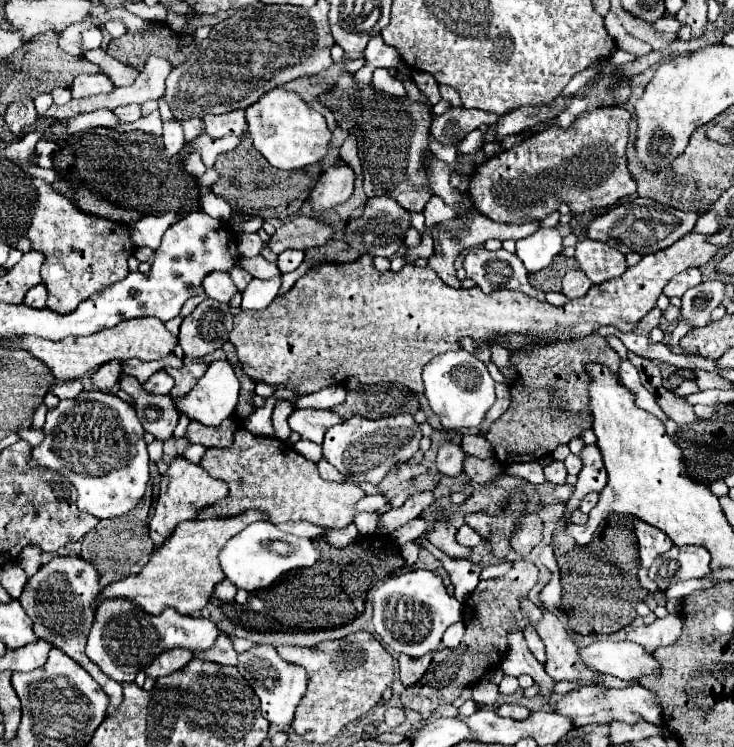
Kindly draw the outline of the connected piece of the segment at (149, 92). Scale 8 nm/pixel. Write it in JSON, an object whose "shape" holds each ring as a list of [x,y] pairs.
{"shape":[[[150,56],[144,70],[140,72],[136,84],[132,86],[122,86],[116,88],[110,94],[102,94],[102,96],[90,96],[90,98],[82,98],[82,100],[70,100],[64,106],[52,106],[46,112],[46,118],[54,118],[54,120],[66,120],[74,114],[82,114],[82,112],[94,112],[98,108],[108,108],[114,110],[116,106],[122,104],[142,104],[146,100],[158,100],[164,94],[164,80],[168,78],[172,70],[172,64],[164,58],[158,56]]]}

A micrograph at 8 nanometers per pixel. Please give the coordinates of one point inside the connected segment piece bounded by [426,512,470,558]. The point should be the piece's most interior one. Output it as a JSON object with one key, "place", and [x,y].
{"place":[443,535]}

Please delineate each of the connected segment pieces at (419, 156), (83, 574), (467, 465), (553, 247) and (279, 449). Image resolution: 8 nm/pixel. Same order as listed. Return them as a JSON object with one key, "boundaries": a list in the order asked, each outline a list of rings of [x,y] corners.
{"boundaries":[[[[414,70],[414,82],[418,86],[418,90],[424,94],[424,102],[412,102],[408,96],[396,98],[396,96],[386,96],[382,92],[376,92],[372,88],[372,84],[360,86],[358,80],[354,78],[354,74],[340,74],[334,82],[334,86],[320,94],[320,102],[334,112],[336,116],[336,124],[338,128],[342,128],[346,134],[354,134],[356,142],[358,142],[358,156],[364,168],[364,190],[366,196],[390,196],[394,198],[400,206],[404,206],[410,212],[424,212],[424,206],[428,204],[428,200],[434,196],[432,188],[430,188],[430,180],[426,176],[426,158],[432,154],[428,148],[428,114],[432,118],[430,106],[440,102],[440,92],[438,92],[438,84],[434,80],[434,76]]],[[[54,556],[48,564],[40,566],[40,570],[28,578],[22,594],[20,594],[20,604],[26,610],[26,614],[34,622],[34,634],[38,640],[50,640],[50,644],[62,652],[66,652],[72,660],[76,660],[80,666],[84,666],[90,676],[100,684],[100,688],[108,694],[110,704],[108,704],[108,714],[114,714],[118,704],[122,704],[122,686],[114,680],[110,680],[94,662],[88,660],[84,654],[84,644],[88,638],[88,632],[94,622],[94,604],[100,594],[98,586],[98,572],[92,564],[88,564],[82,558],[74,556]]],[[[466,456],[466,460],[464,460],[464,472],[468,474],[468,478],[472,482],[486,484],[496,474],[502,472],[502,464],[498,464],[494,458],[482,460],[482,458],[474,458],[474,456]]],[[[544,228],[516,242],[516,256],[526,266],[528,274],[544,270],[556,254],[562,252],[562,236],[556,228]]],[[[244,428],[236,430],[232,446],[208,448],[200,460],[200,466],[204,470],[208,468],[210,476],[224,480],[230,486],[230,494],[228,498],[200,510],[198,518],[230,518],[244,510],[256,508],[268,512],[272,524],[306,520],[324,528],[346,528],[352,522],[354,504],[364,496],[364,492],[352,482],[338,484],[338,482],[322,480],[316,464],[300,456],[286,442],[278,438],[254,436]]]]}

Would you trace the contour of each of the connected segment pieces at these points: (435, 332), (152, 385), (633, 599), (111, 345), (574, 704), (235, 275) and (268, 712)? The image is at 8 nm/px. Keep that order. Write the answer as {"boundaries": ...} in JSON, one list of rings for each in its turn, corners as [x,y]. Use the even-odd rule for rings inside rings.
{"boundaries":[[[[690,232],[690,234],[686,234],[682,240],[678,240],[674,246],[670,246],[670,248],[666,248],[666,250],[662,250],[662,252],[654,252],[654,254],[644,256],[636,266],[630,266],[620,278],[608,280],[606,284],[594,284],[594,286],[588,290],[586,296],[576,298],[576,300],[568,300],[564,306],[552,306],[552,304],[548,304],[548,302],[540,302],[540,300],[536,300],[536,298],[530,298],[530,296],[526,296],[526,294],[522,294],[522,292],[514,292],[514,290],[496,290],[496,292],[492,292],[492,294],[484,294],[484,292],[482,292],[480,288],[476,288],[476,286],[474,286],[474,288],[468,288],[468,290],[462,290],[462,288],[456,290],[456,288],[446,286],[446,284],[438,278],[438,274],[436,274],[432,268],[418,268],[418,266],[412,266],[412,264],[406,264],[406,266],[402,268],[402,272],[378,272],[378,270],[372,266],[372,258],[370,258],[370,256],[362,256],[362,258],[358,258],[356,262],[342,264],[342,266],[340,266],[340,264],[322,264],[320,268],[312,268],[310,272],[306,272],[306,274],[304,274],[304,276],[302,276],[302,278],[300,278],[284,296],[276,296],[268,308],[264,308],[264,310],[240,310],[240,314],[234,316],[234,328],[232,328],[232,332],[230,332],[230,342],[236,346],[236,356],[238,356],[238,360],[240,360],[240,364],[242,364],[242,370],[244,370],[244,374],[246,374],[248,378],[252,378],[254,382],[270,384],[270,386],[284,386],[284,388],[288,388],[288,390],[298,392],[298,396],[306,396],[306,394],[318,392],[320,388],[326,388],[326,386],[336,386],[336,382],[346,382],[346,380],[352,378],[352,376],[358,378],[360,384],[364,384],[364,386],[372,386],[372,384],[380,384],[380,382],[398,382],[398,384],[404,384],[406,388],[410,388],[410,390],[414,390],[414,392],[418,392],[418,394],[424,394],[424,384],[422,384],[422,376],[420,376],[424,364],[428,364],[434,356],[438,356],[438,354],[442,354],[442,352],[460,348],[460,340],[466,338],[466,336],[468,336],[468,338],[474,338],[474,340],[482,340],[482,342],[486,342],[486,344],[498,344],[498,342],[496,342],[498,336],[512,336],[512,334],[528,336],[528,338],[532,338],[532,340],[536,340],[536,338],[548,338],[548,340],[552,340],[552,342],[554,342],[554,340],[580,340],[580,338],[586,338],[586,336],[594,334],[600,326],[606,326],[606,324],[612,324],[612,326],[616,326],[616,328],[622,330],[622,332],[632,332],[632,330],[636,328],[634,324],[638,324],[638,322],[656,306],[656,300],[658,300],[658,296],[662,294],[662,288],[670,282],[672,276],[676,276],[676,274],[680,274],[680,272],[684,272],[684,270],[688,270],[688,268],[692,268],[692,266],[700,268],[702,264],[710,262],[710,258],[718,252],[718,248],[712,246],[712,244],[708,244],[706,240],[708,240],[708,236]],[[238,318],[246,318],[244,324],[242,324],[240,328],[238,328]],[[558,328],[570,328],[570,334],[568,334],[568,336],[564,336],[564,334],[554,334]]],[[[160,370],[160,372],[156,372],[142,388],[144,388],[146,392],[152,392],[152,394],[170,394],[172,386],[174,386],[174,378],[172,378],[168,372]]],[[[612,514],[608,522],[602,522],[600,528],[594,532],[594,540],[586,546],[576,546],[568,558],[558,558],[560,566],[560,582],[562,582],[562,602],[560,610],[568,614],[568,628],[578,634],[612,634],[620,628],[634,622],[638,616],[634,606],[644,600],[648,594],[638,584],[638,546],[636,536],[632,530],[632,516],[626,514]]],[[[132,318],[132,320],[120,322],[114,328],[106,328],[106,330],[100,330],[96,334],[80,336],[80,338],[68,336],[64,340],[46,340],[40,336],[24,336],[22,340],[14,340],[12,348],[28,350],[38,360],[42,360],[58,380],[70,382],[70,380],[78,380],[86,372],[98,370],[102,364],[108,364],[112,360],[130,360],[130,358],[138,358],[144,362],[160,360],[160,358],[172,354],[176,344],[178,344],[176,336],[172,336],[166,330],[162,320],[158,320],[158,318]]],[[[636,684],[628,688],[598,688],[598,686],[584,686],[580,690],[568,692],[564,700],[556,704],[558,712],[572,718],[576,726],[586,726],[594,722],[612,722],[612,720],[622,720],[626,724],[636,724],[640,718],[650,722],[650,724],[662,724],[662,706],[660,698],[656,692],[650,692],[648,688]]],[[[232,270],[230,272],[230,276],[232,276],[232,280],[234,280],[234,284],[236,284],[236,288],[240,290],[240,292],[244,292],[244,288],[248,286],[248,282],[252,280],[252,276],[248,274],[248,272],[244,272],[244,270]]],[[[252,646],[250,650],[242,652],[238,656],[238,664],[236,668],[242,672],[242,676],[246,678],[246,682],[252,686],[252,690],[256,692],[256,696],[260,698],[260,708],[262,708],[262,716],[266,716],[266,720],[270,724],[278,724],[284,728],[290,728],[292,718],[294,718],[294,710],[298,706],[298,702],[302,700],[304,692],[306,692],[306,670],[284,662],[274,646]]]]}

